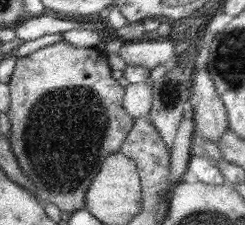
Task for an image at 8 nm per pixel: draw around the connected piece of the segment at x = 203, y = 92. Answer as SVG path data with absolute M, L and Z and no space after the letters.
M208 68L194 69L188 101L193 105L195 133L217 143L228 128L228 117Z

